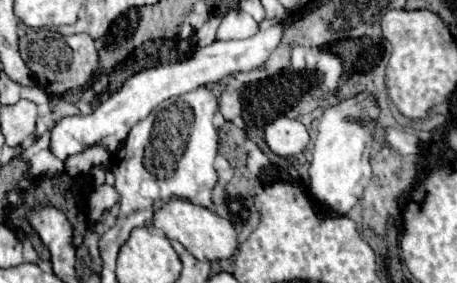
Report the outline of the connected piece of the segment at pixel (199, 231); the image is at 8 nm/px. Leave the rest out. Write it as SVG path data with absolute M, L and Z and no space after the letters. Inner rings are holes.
M171 200L167 202L161 210L155 212L153 216L153 226L163 230L163 234L169 240L179 240L197 260L227 260L233 256L235 248L237 248L237 232L233 230L233 224L225 218L221 218L219 214L195 206L191 202L183 202L183 200Z

